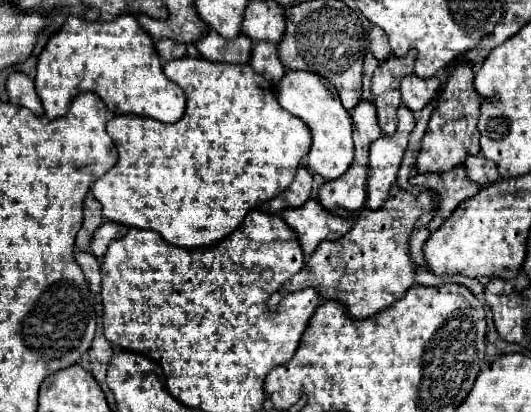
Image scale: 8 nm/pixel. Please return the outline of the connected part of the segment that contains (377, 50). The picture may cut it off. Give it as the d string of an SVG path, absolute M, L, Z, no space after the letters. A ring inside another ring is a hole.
M374 26L368 32L368 38L370 38L370 50L372 50L372 54L378 60L386 60L390 56L390 44L388 44L388 36L384 34L384 30L378 28L378 26Z

